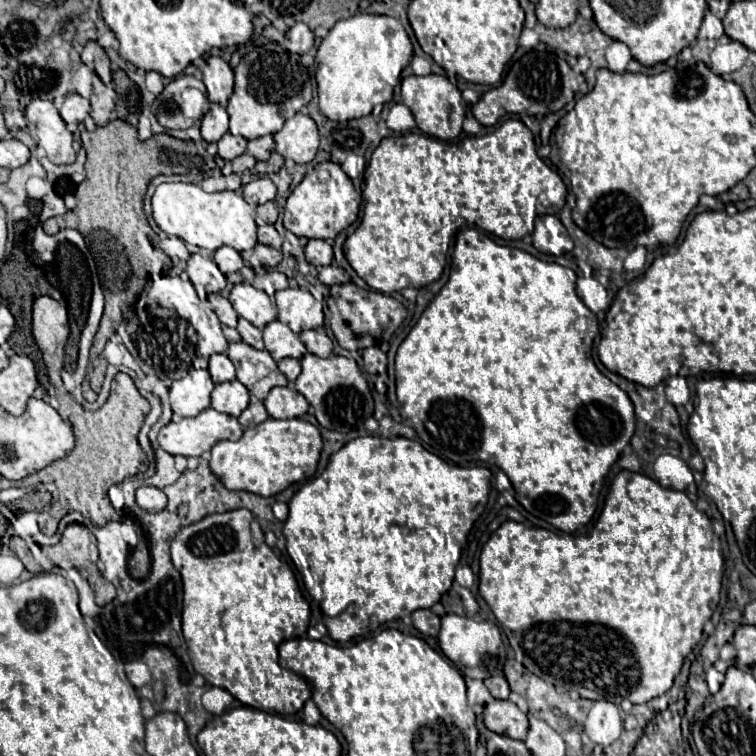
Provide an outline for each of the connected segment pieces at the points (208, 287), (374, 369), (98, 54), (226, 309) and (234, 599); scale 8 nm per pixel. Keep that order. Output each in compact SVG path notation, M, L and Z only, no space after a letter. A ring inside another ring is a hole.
M192 254L186 266L186 272L190 276L190 282L196 288L204 288L206 294L222 292L226 286L226 276L218 270L216 262L210 258L204 258L200 254Z
M379 346L367 348L362 353L364 369L370 374L380 374L386 371L387 354Z
M88 42L88 44L84 46L84 50L80 52L80 56L82 56L82 62L84 62L90 70L94 70L106 86L112 86L110 60L108 60L104 48L102 48L98 42Z
M216 294L216 296L208 296L208 300L210 300L212 310L214 310L216 316L220 318L220 322L226 324L226 326L230 326L230 328L236 328L236 320L238 320L238 316L236 316L232 304L228 302L228 298Z
M240 508L240 510L230 510L230 512L222 512L222 514L212 514L212 516L206 516L202 518L200 522L196 524L190 524L190 526L184 526L178 536L172 540L170 544L170 556L172 556L172 564L174 568L180 572L182 576L182 582L184 582L184 610L182 610L182 633L186 638L186 644L188 644L188 656L194 664L194 670L198 674L204 676L204 680L212 686L218 686L218 688L224 688L228 690L236 700L240 700L242 704L246 706L252 706L256 710L264 710L264 712L276 712L276 714L296 714L298 710L302 710L304 702L310 698L310 686L294 672L290 670L282 670L280 664L278 664L278 646L284 642L284 640L292 640L292 638L300 638L306 634L308 630L308 620L310 620L310 606L308 602L304 600L300 588L298 588L298 582L294 578L294 572L290 570L290 566L286 562L282 562L274 552L272 548L264 542L264 532L258 524L258 520L254 518L252 512Z

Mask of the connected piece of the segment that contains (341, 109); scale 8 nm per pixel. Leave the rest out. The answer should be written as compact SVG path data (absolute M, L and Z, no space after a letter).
M356 14L336 22L330 34L320 42L316 54L316 82L320 112L336 122L364 118L376 104L392 100L400 72L412 60L412 42L402 24L390 16Z

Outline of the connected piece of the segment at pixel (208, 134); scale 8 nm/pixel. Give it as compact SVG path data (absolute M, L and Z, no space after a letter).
M222 106L210 108L202 118L200 132L202 132L202 138L206 142L218 142L228 132L228 112L226 112L226 108L222 108Z

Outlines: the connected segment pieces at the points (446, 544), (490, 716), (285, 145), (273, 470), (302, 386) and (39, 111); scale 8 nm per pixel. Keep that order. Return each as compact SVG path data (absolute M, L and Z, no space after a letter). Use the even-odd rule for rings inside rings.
M362 436L350 440L346 446L342 446L338 452L330 456L330 462L326 470L316 476L314 480L306 482L290 500L290 514L284 522L284 536L286 536L286 550L292 558L294 567L298 570L304 581L304 586L314 602L321 608L324 625L330 638L334 642L348 642L358 636L368 636L372 632L370 622L376 618L376 622L384 624L390 620L400 620L404 616L410 616L418 608L432 608L436 602L440 602L442 594L448 592L448 588L454 582L454 568L460 560L462 542L466 540L472 524L478 520L478 516L484 512L484 506L488 502L490 492L490 470L484 466L464 468L456 464L448 464L436 454L424 450L418 442L408 438L382 438L382 436Z
M494 700L492 704L484 706L484 724L488 730L496 734L504 734L516 740L526 740L528 718L510 700Z
M298 112L284 122L280 132L274 134L274 142L280 156L290 158L296 164L308 164L314 160L320 144L316 122L308 114Z
M268 418L266 422L258 424L256 428L244 430L242 438L236 440L236 442L230 442L230 440L218 442L210 450L210 468L212 468L214 476L220 476L220 482L228 490L246 490L246 492L270 498L270 496L278 496L280 492L284 492L294 482L310 480L314 476L314 472L316 472L320 450L322 450L320 432L310 422L304 422L300 418L292 418L292 420L274 420L274 418Z
M306 354L300 360L300 364L302 364L302 372L294 382L294 388L310 402L318 424L326 430L334 430L342 434L348 434L352 430L362 430L364 422L374 414L374 402L368 382L362 376L358 364L350 358L336 354L328 358Z
M34 98L26 106L26 120L30 136L46 150L50 162L74 164L76 152L72 148L72 132L64 128L64 120L60 120L60 114L52 102Z

